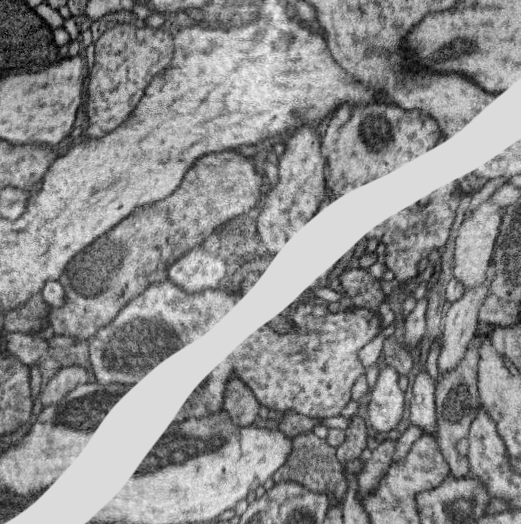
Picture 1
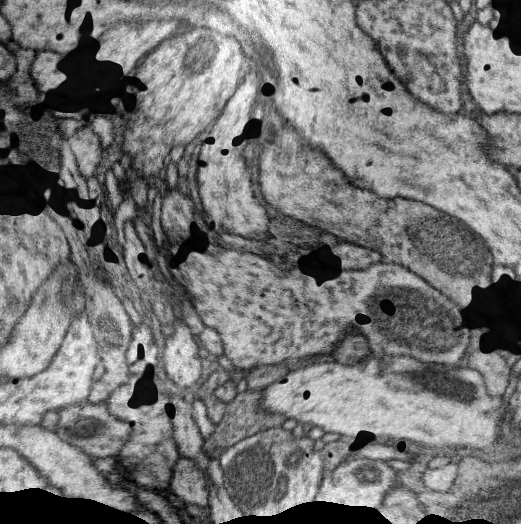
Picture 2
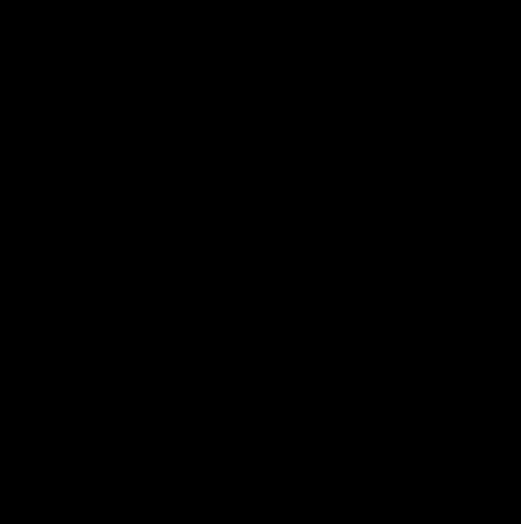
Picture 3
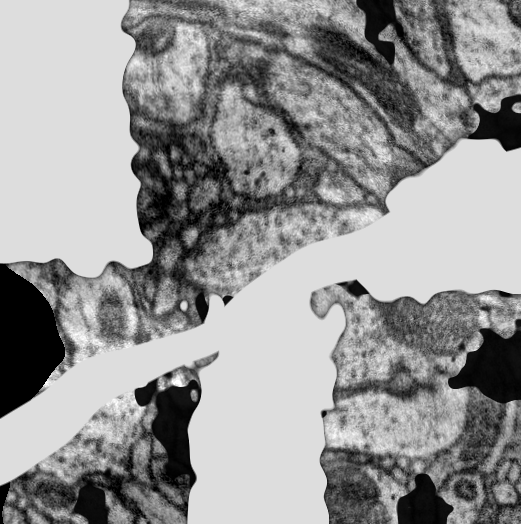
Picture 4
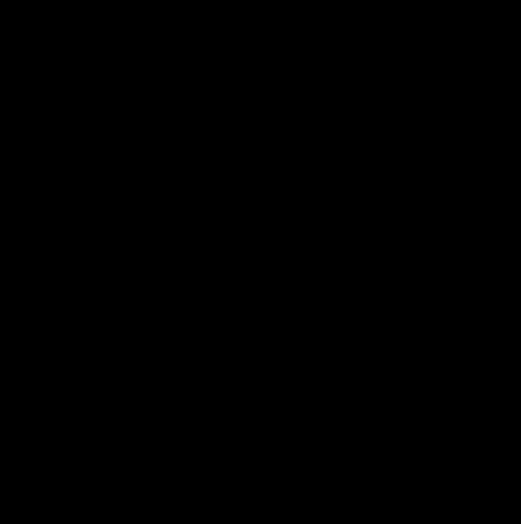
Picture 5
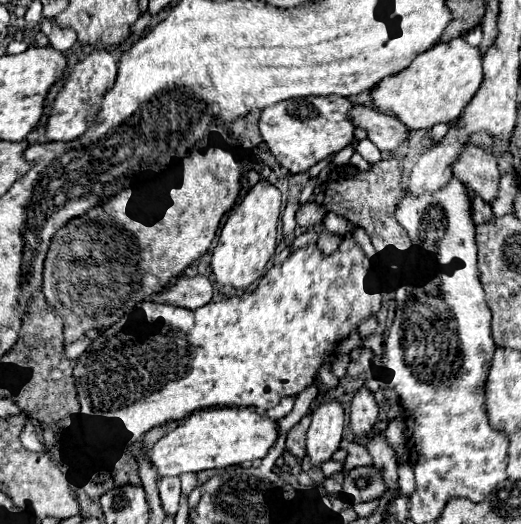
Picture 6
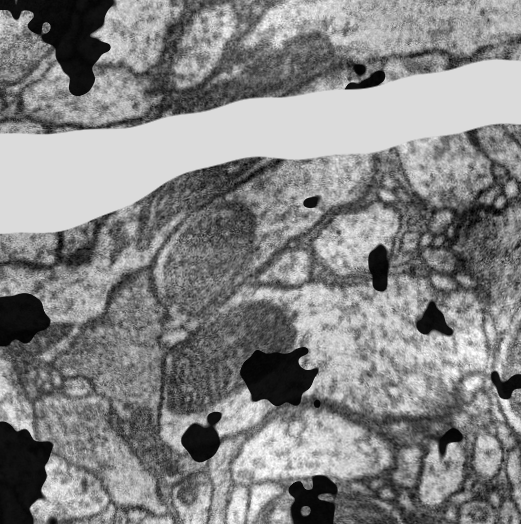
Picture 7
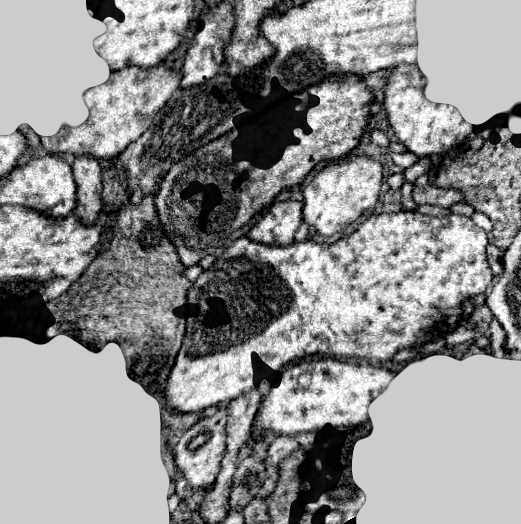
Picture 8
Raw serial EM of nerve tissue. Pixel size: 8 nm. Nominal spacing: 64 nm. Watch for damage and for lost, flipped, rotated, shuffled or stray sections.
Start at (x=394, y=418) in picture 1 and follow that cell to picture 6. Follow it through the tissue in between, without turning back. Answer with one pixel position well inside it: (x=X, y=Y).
(x=323, y=437)

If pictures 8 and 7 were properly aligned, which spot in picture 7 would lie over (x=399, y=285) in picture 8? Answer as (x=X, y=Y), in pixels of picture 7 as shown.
(x=405, y=352)

